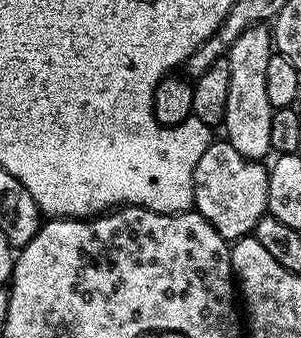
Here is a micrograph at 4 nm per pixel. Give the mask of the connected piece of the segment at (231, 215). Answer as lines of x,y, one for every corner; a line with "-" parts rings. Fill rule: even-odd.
215,141
199,157
199,165
195,165
193,205
197,214
226,241
252,236
255,225
269,210
269,167
264,162
243,157
227,141

